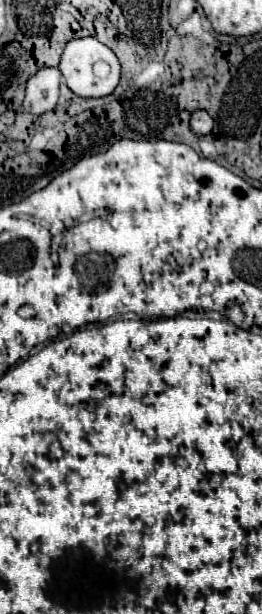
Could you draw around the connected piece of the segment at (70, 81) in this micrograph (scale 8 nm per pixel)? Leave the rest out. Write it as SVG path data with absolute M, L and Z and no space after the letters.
M74 38L74 40L70 40L64 48L62 62L58 68L64 76L66 86L76 96L82 96L82 98L108 96L114 92L114 88L118 86L118 80L120 80L120 62L116 58L116 54L96 38Z

